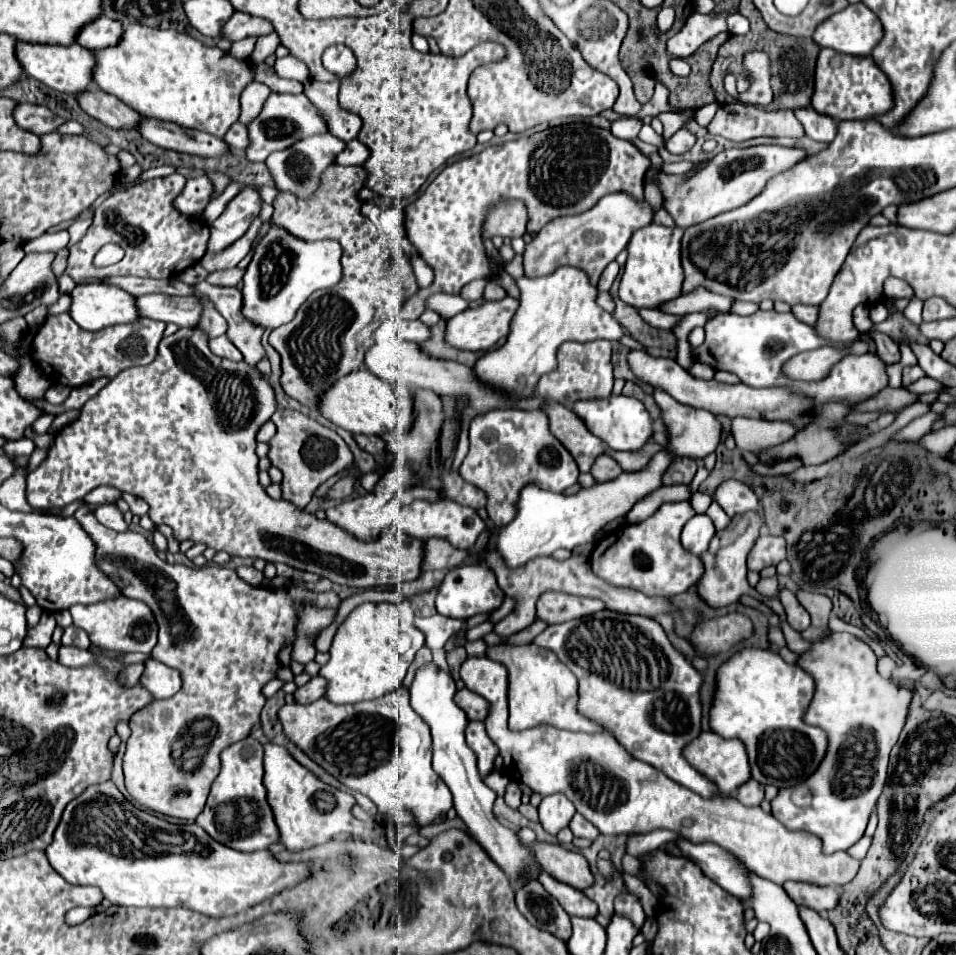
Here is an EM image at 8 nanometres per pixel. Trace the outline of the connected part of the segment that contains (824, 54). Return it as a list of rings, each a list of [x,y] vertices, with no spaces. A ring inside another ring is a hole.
[[[821,49],[817,59],[817,71],[815,71],[815,93],[811,99],[811,107],[817,113],[829,115],[835,121],[871,119],[889,113],[893,105],[895,105],[893,85],[889,83],[889,77],[875,65],[871,57],[853,59],[837,51]]]

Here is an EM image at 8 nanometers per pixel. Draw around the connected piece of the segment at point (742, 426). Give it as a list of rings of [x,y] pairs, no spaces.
[[[735,417],[731,425],[731,433],[735,437],[737,449],[755,453],[757,449],[765,449],[787,441],[789,437],[793,437],[796,429],[786,421]]]

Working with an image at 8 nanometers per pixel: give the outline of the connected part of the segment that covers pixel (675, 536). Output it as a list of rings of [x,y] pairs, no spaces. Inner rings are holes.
[[[689,501],[663,503],[655,515],[641,523],[625,525],[619,531],[603,535],[593,549],[591,569],[597,577],[617,587],[631,587],[645,595],[673,597],[687,591],[703,575],[703,563],[679,543],[683,525],[695,515]]]

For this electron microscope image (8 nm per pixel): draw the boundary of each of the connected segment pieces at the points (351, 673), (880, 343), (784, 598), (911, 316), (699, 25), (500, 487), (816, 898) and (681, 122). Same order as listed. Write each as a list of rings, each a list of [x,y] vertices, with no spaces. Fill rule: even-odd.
[[[363,603],[355,607],[341,623],[333,645],[331,659],[321,667],[319,675],[329,681],[327,697],[333,703],[359,703],[383,697],[385,693],[403,685],[405,661],[397,653],[395,641],[399,637],[399,623],[405,613],[395,603]]]
[[[873,332],[873,340],[877,345],[877,355],[887,363],[887,365],[893,365],[893,363],[899,363],[901,355],[899,355],[899,345],[891,339],[885,341],[885,336],[880,332]]]
[[[783,591],[779,599],[781,599],[783,607],[785,607],[787,621],[789,621],[789,625],[791,625],[795,631],[803,631],[803,629],[807,629],[807,627],[811,625],[809,613],[799,605],[797,597],[795,597],[791,591]]]
[[[913,297],[913,299],[911,299],[911,305],[907,305],[907,309],[903,311],[903,315],[905,315],[911,323],[919,325],[919,323],[923,321],[923,319],[921,319],[921,307],[923,307],[923,301],[917,299],[917,297]]]
[[[733,7],[729,11],[721,11],[717,15],[715,13],[689,15],[685,27],[667,41],[669,55],[677,57],[677,59],[685,59],[691,53],[695,53],[707,41],[707,37],[715,37],[723,31],[727,33],[727,17],[735,15],[735,13],[739,13],[739,7]]]
[[[517,409],[489,411],[473,417],[469,427],[469,453],[463,459],[463,465],[459,471],[465,481],[477,485],[487,493],[487,513],[497,527],[507,525],[515,517],[515,503],[519,499],[519,491],[525,485],[537,483],[543,489],[563,493],[567,487],[575,485],[579,479],[577,463],[573,463],[573,457],[569,455],[569,451],[549,431],[549,417],[543,411],[517,411]]]
[[[789,881],[789,883],[783,883],[783,889],[787,891],[787,895],[797,905],[811,907],[811,909],[819,911],[821,915],[825,915],[827,911],[837,907],[837,903],[841,899],[839,887],[815,887],[815,885],[809,885],[809,883]]]
[[[667,111],[667,113],[659,113],[659,121],[663,123],[663,139],[667,141],[675,131],[679,131],[681,127],[687,127],[687,123],[693,119],[695,111],[679,111],[679,113],[673,113],[673,111]]]

